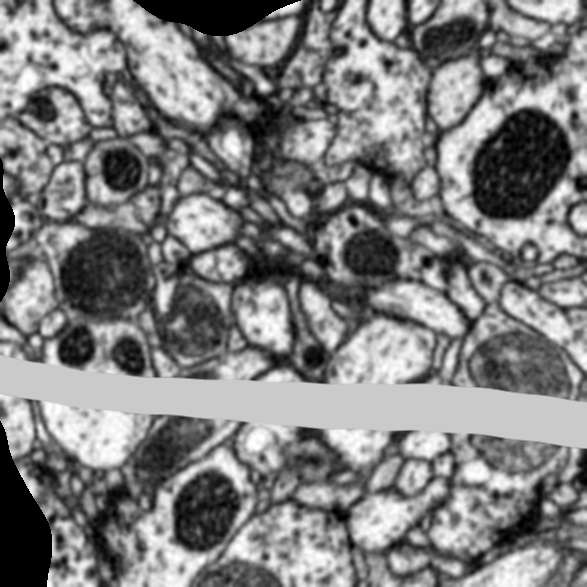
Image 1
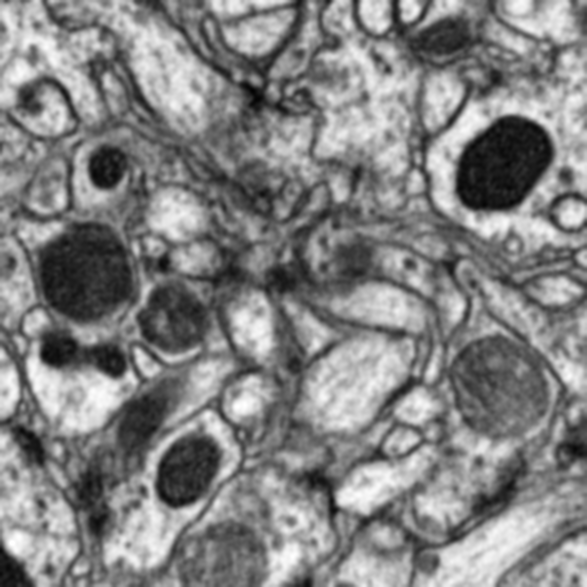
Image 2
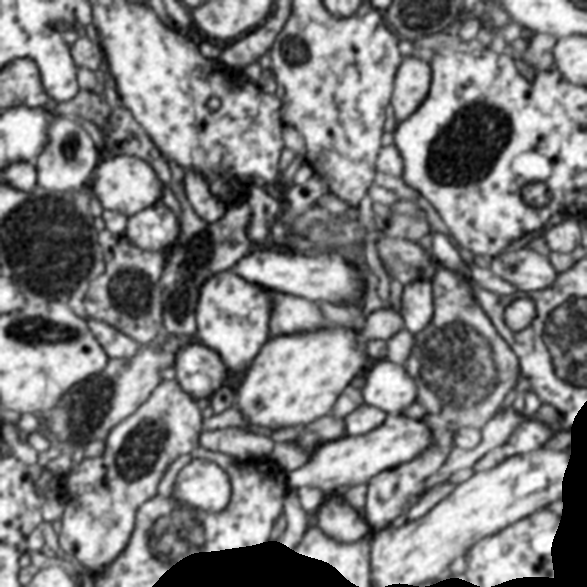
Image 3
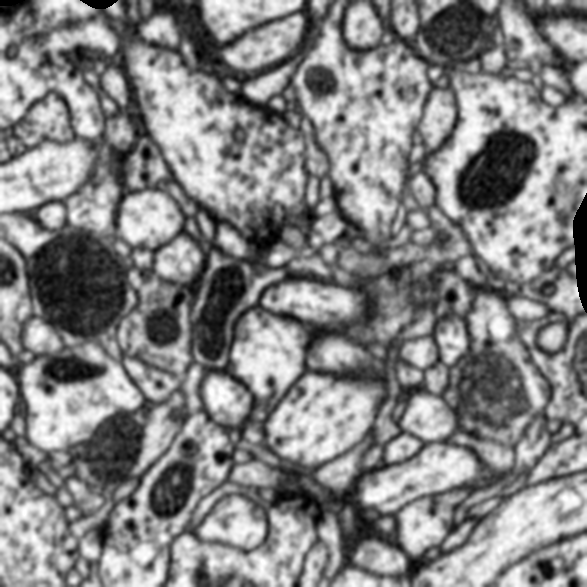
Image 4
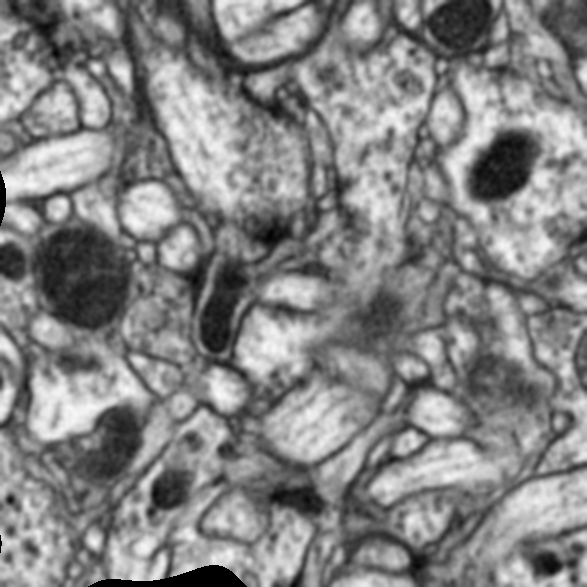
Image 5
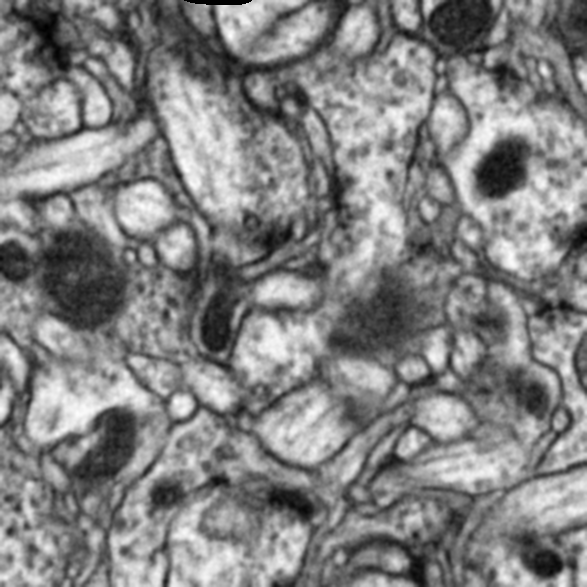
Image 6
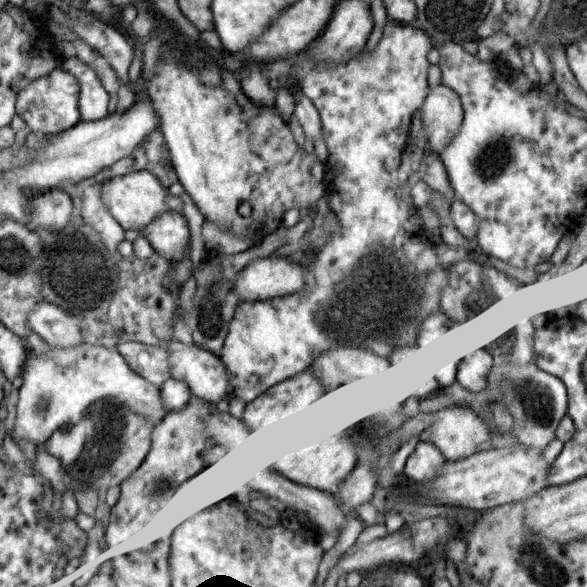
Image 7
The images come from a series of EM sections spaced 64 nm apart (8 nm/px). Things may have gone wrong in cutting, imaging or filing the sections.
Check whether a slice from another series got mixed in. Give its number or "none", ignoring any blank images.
none

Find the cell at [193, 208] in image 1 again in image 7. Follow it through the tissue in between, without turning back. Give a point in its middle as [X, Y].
[135, 199]

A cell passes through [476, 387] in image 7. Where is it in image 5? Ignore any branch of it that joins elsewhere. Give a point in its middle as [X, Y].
[463, 339]

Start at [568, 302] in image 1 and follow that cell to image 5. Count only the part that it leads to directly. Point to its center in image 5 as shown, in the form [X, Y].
[563, 282]

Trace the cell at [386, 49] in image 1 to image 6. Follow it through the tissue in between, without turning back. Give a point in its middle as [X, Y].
[379, 298]

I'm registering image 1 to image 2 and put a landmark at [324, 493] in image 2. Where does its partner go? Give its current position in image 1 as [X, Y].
[340, 529]

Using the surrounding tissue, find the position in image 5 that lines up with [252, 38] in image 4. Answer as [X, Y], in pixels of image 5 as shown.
[258, 31]

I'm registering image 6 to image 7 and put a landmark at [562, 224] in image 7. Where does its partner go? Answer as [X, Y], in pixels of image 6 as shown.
[570, 238]

